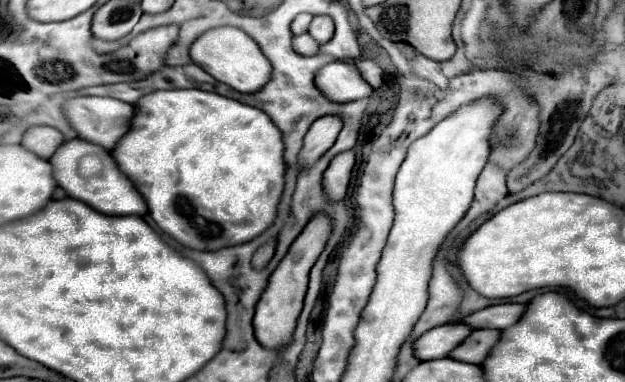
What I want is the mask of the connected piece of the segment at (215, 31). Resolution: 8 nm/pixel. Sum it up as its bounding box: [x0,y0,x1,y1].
[191,26,271,94]

